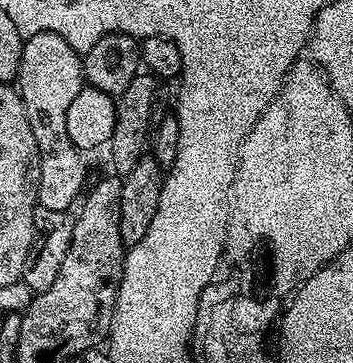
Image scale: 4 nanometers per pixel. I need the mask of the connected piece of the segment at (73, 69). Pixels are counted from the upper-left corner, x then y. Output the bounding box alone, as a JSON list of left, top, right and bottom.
[17,32,84,211]

